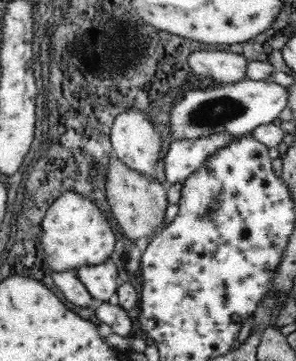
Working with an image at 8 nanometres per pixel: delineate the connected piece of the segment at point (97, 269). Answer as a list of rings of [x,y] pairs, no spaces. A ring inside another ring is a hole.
[[[103,262],[99,266],[83,266],[79,270],[75,270],[79,280],[87,286],[87,290],[91,292],[93,298],[109,302],[109,298],[117,292],[117,280],[119,280],[119,272],[115,268],[115,264],[111,262]]]

